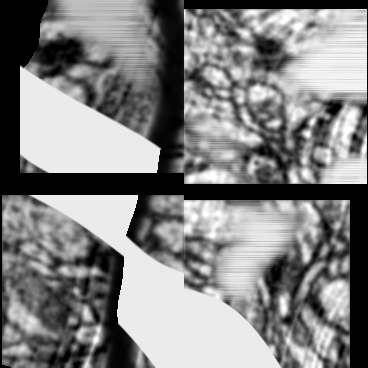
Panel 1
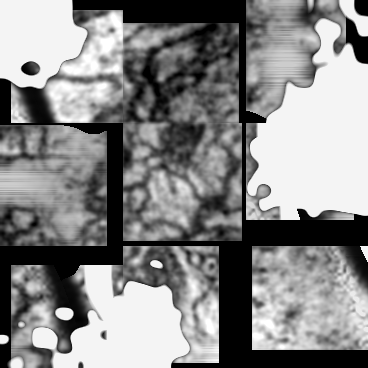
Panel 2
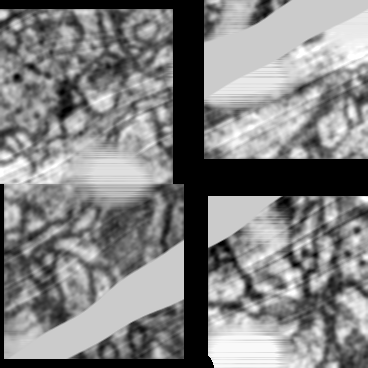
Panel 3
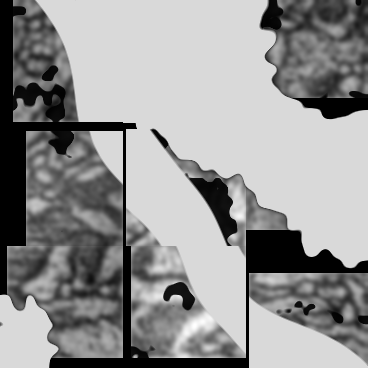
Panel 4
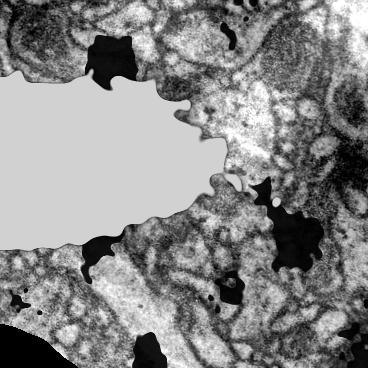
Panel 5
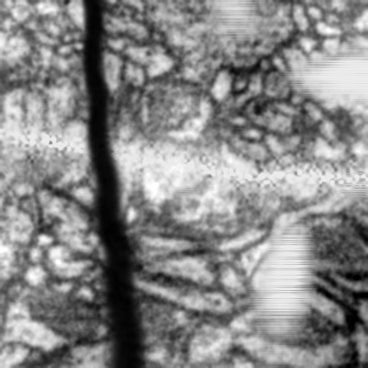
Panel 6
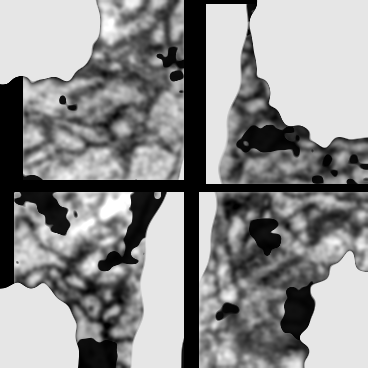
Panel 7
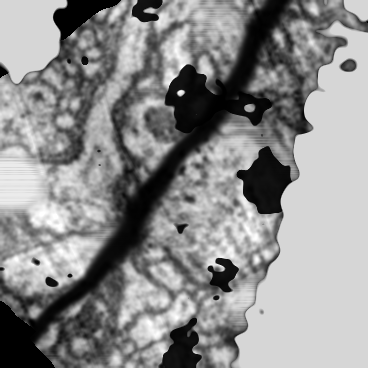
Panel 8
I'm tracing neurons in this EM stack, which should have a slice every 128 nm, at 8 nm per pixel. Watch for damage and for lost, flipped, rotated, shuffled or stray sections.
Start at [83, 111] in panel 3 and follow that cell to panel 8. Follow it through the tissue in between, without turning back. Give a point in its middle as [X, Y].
[146, 328]

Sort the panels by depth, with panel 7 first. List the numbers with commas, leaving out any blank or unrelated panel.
7, 4, 6, 1, 3, 2, 8, 5

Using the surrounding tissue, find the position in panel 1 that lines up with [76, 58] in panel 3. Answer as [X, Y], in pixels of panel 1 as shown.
[252, 126]

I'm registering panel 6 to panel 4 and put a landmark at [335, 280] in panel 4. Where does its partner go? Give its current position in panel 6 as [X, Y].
[86, 272]

